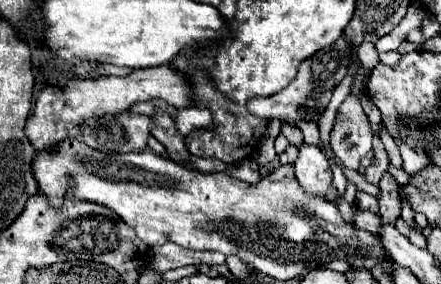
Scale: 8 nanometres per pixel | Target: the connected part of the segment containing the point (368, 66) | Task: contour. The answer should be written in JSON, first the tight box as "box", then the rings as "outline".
{"box":[357,43,379,73],"outline":[[[363,43],[363,45],[359,47],[357,57],[359,57],[359,61],[361,61],[361,67],[363,67],[367,73],[371,73],[373,67],[379,63],[379,55],[377,55],[373,43]]]}

